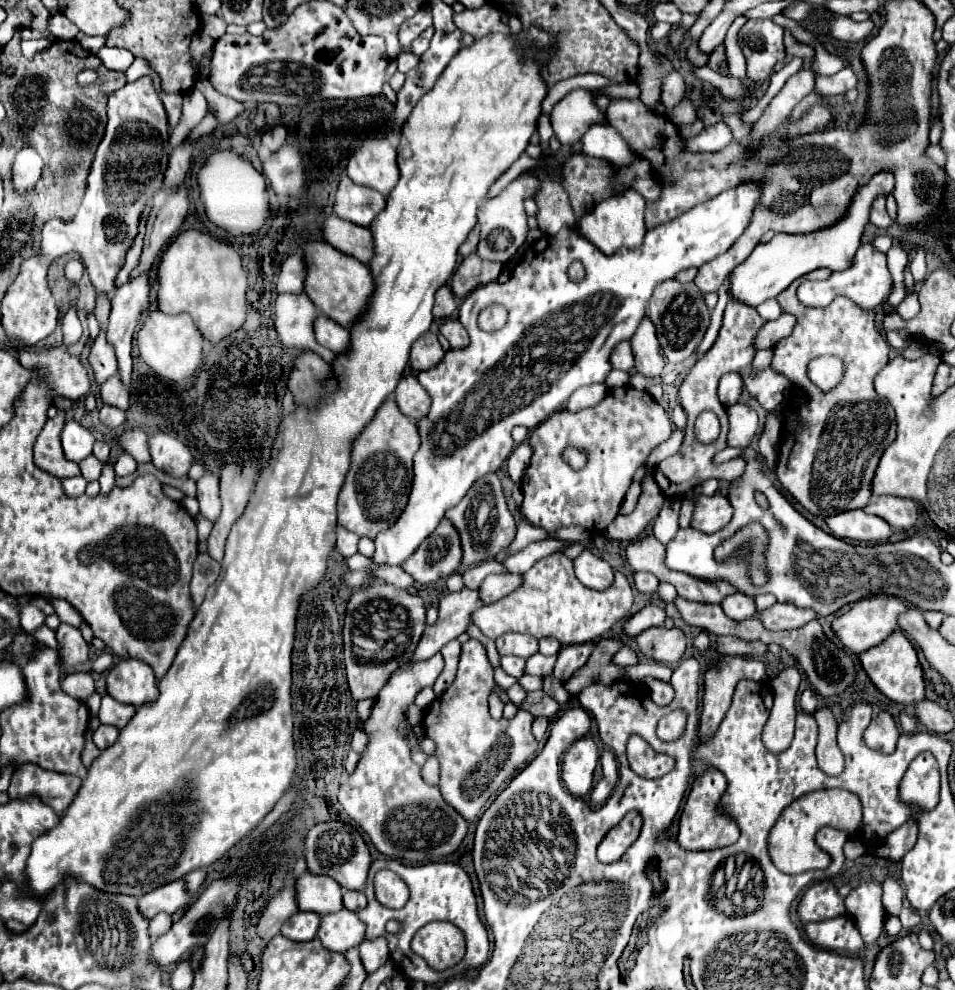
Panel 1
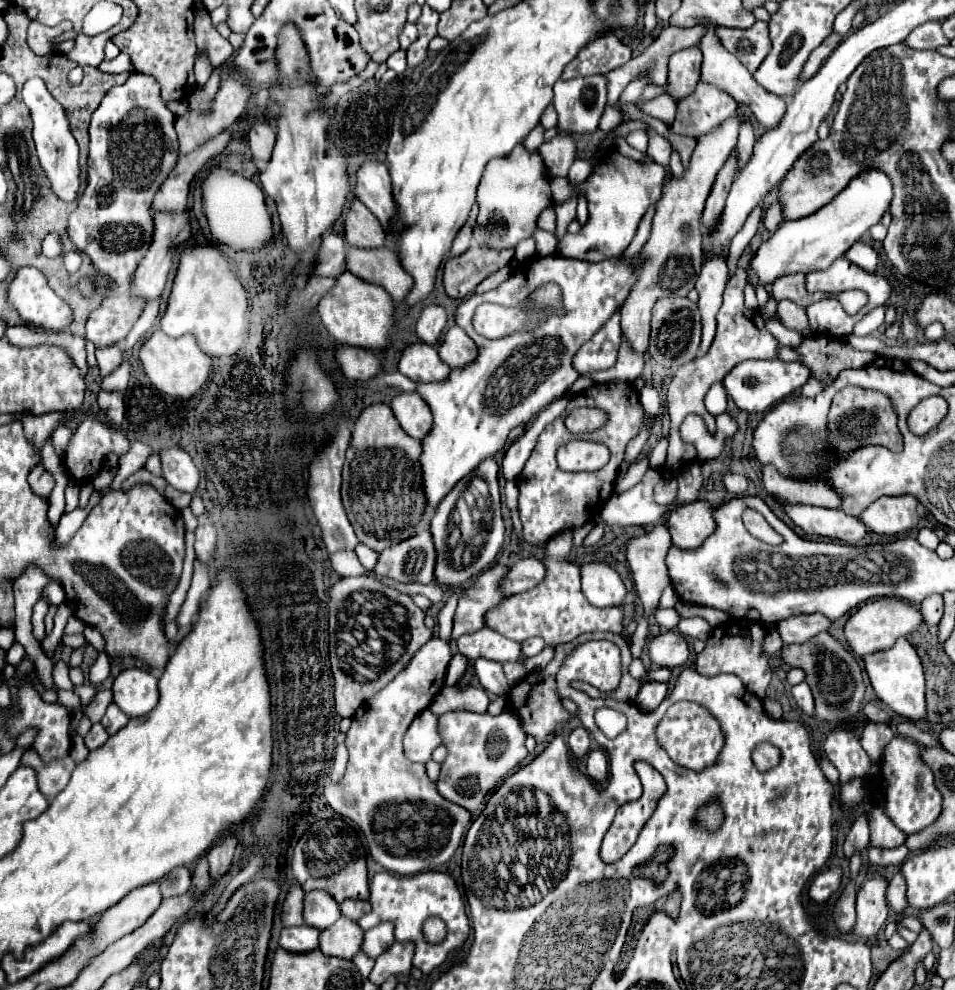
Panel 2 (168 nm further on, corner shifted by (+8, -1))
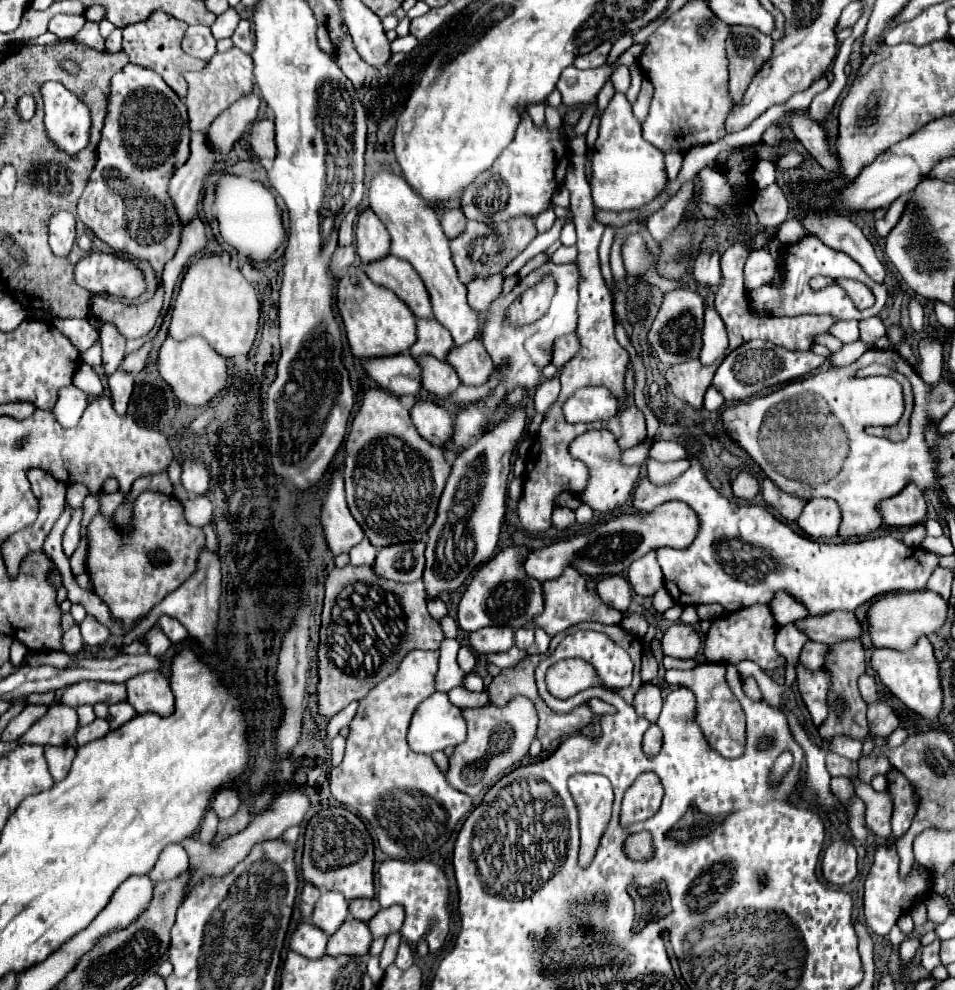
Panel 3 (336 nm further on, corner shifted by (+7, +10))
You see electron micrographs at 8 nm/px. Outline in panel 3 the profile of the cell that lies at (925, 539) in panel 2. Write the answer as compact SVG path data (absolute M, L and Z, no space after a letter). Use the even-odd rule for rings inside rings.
M922 522L922 524L916 524L914 528L908 528L902 540L904 540L908 546L920 546L924 538L926 538L926 524Z

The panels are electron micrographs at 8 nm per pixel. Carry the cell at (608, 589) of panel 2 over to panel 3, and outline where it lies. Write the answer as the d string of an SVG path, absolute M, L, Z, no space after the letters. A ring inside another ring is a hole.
M600 576L596 582L596 590L600 598L618 610L626 610L630 604L630 584L626 584L626 578L616 576Z

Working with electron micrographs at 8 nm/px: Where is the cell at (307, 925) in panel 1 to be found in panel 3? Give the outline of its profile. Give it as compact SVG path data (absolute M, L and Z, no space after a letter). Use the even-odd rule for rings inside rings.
M298 922L290 938L290 950L306 958L320 958L326 954L326 942L328 936L320 928L314 928L310 922Z

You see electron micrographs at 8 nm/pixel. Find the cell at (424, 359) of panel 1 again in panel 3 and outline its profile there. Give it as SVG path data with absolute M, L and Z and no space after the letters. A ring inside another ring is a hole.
M422 356L422 360L418 360L420 368L422 368L422 388L436 394L438 398L446 398L450 392L454 392L460 384L458 374L454 372L454 368L450 368L448 362L440 362L434 360L434 356Z

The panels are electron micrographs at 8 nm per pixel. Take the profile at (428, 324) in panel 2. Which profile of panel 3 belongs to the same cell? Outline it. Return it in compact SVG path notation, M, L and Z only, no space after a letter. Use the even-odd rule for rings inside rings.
M418 318L416 320L416 336L418 336L418 340L410 348L412 356L432 354L438 360L446 360L448 350L454 346L450 332L446 332L446 328L442 328L442 324L438 324L436 318L430 318L430 320Z

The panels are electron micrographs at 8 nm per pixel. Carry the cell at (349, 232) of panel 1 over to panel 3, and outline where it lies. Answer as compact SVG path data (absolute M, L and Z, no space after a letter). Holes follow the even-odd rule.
M386 256L386 260L378 260L374 264L362 264L362 270L374 284L390 288L408 308L414 312L416 318L432 318L432 306L428 292L406 260L398 260L394 256Z

